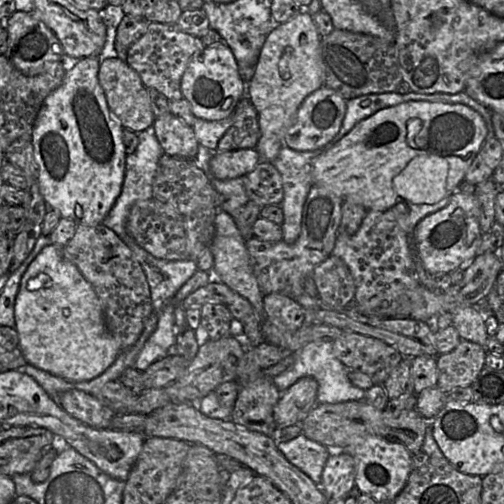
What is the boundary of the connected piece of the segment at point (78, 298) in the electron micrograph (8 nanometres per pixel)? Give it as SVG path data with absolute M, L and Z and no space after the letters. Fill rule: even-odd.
M45 246L24 273L15 300L15 323L19 347L29 364L70 382L90 381L104 373L121 353L108 330L100 299L75 264L64 256L64 247Z

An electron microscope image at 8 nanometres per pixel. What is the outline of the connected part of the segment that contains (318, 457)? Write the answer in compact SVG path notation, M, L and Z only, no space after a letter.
M300 433L291 440L278 441L277 447L290 463L320 487L322 472L329 457L327 446Z

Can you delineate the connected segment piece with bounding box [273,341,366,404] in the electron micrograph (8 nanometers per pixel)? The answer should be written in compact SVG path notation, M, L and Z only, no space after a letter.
M314 341L306 344L297 352L293 352L295 360L293 365L274 377L277 388L284 392L298 379L310 376L318 383L317 403L340 403L346 401L358 401L365 398L366 391L354 386L348 377L349 368L343 364L334 354L333 343L329 341Z

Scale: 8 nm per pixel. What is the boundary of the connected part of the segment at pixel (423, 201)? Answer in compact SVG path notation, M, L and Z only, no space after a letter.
M408 101L401 103L396 106L382 109L362 120L336 145L315 158L312 165L313 185L323 187L333 194L344 198L344 200L353 200L366 207L368 210L383 211L402 203L405 207L406 231L408 234L413 234L417 224L423 218L444 208L449 203L451 196L459 190L459 186L464 181L467 170L479 153L487 135L488 129L485 120L478 112L467 105L429 101Z

